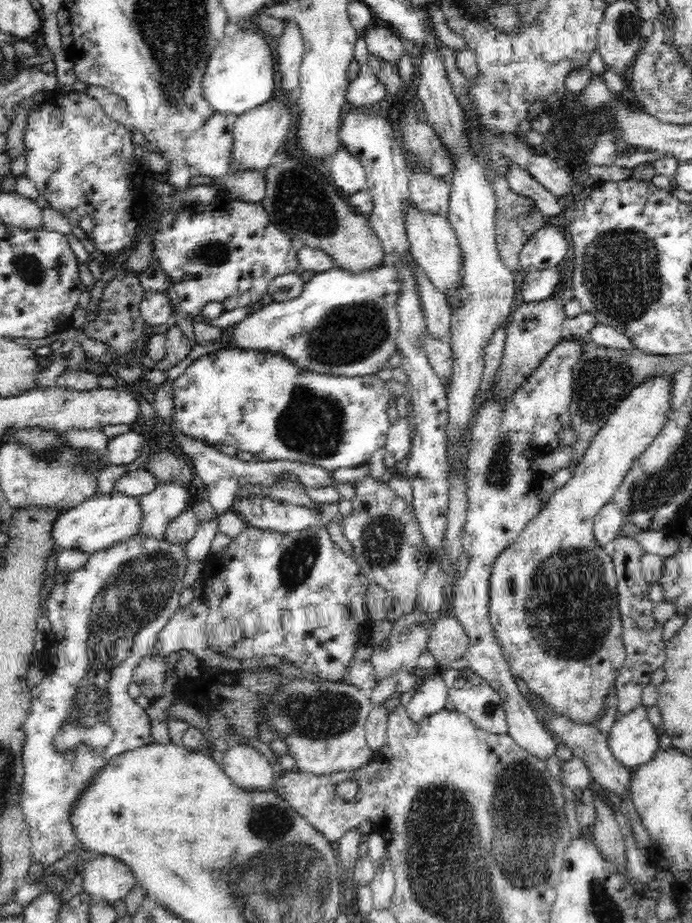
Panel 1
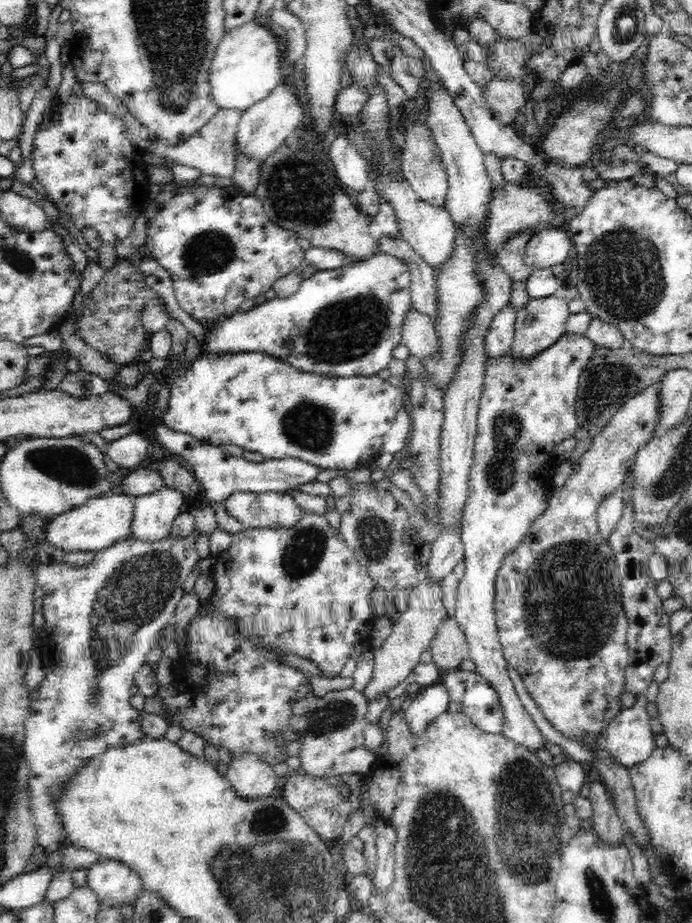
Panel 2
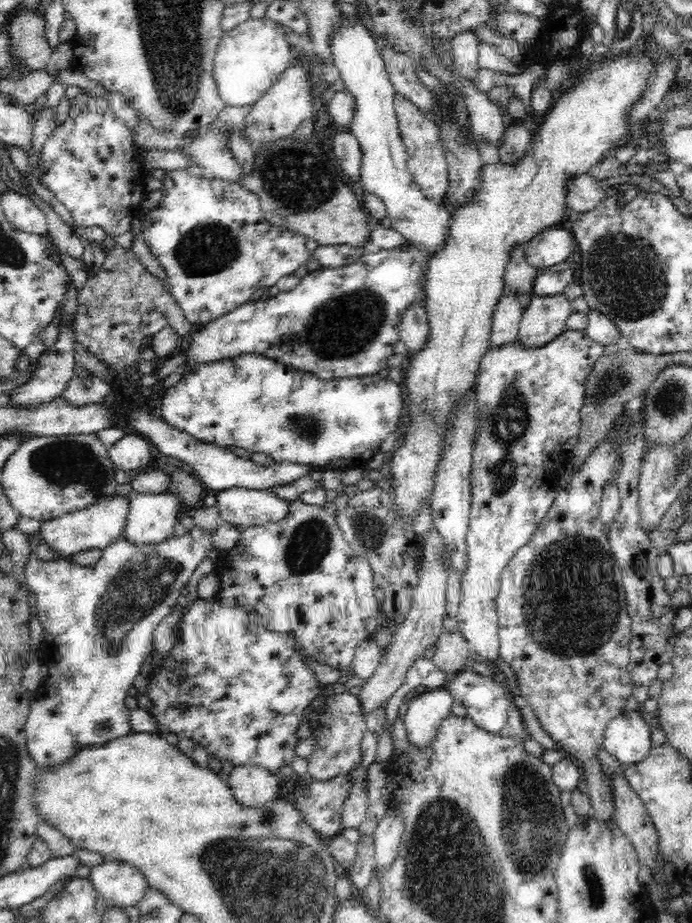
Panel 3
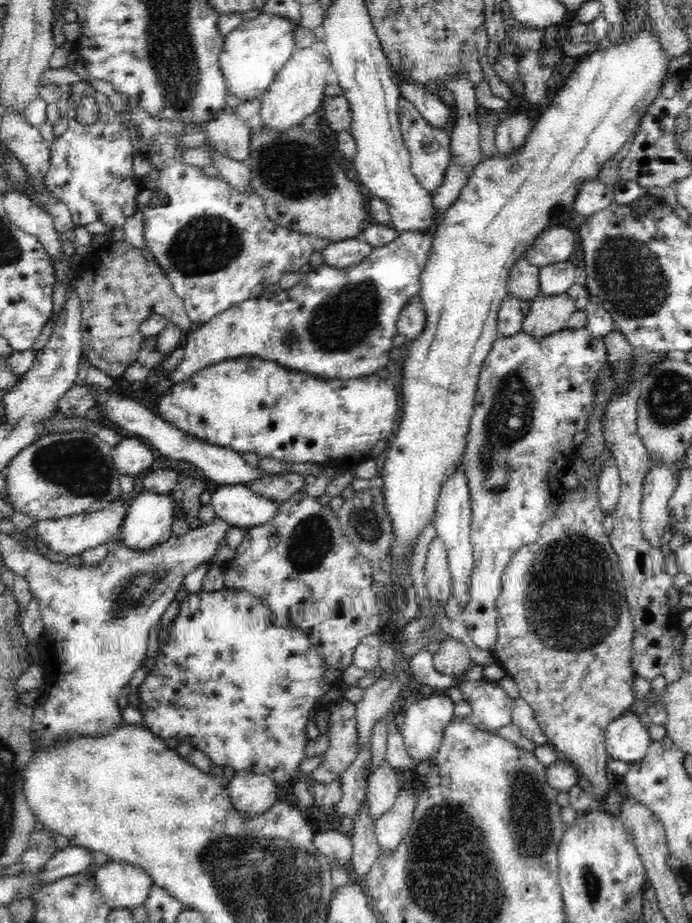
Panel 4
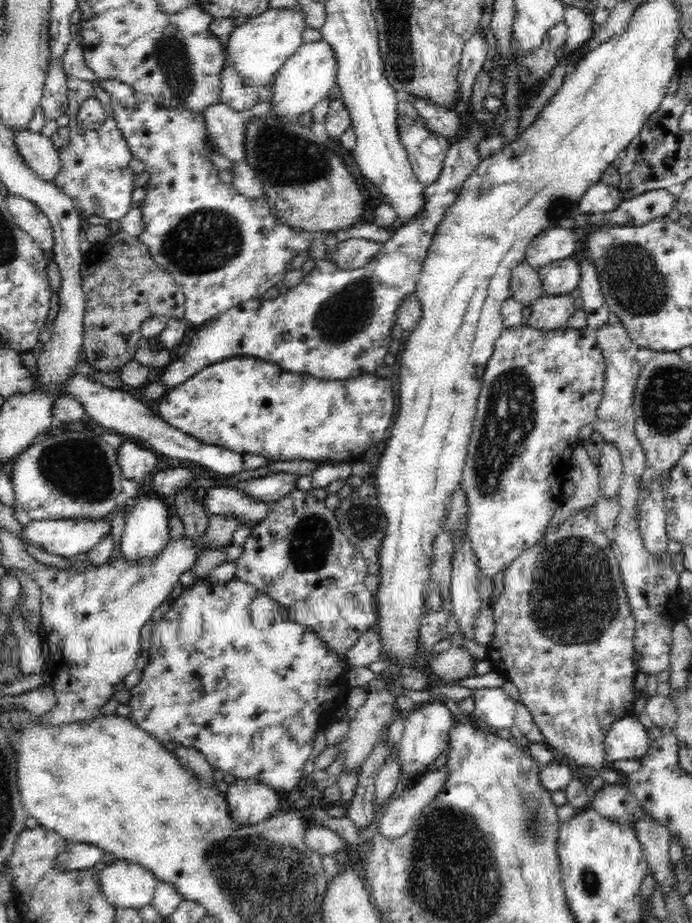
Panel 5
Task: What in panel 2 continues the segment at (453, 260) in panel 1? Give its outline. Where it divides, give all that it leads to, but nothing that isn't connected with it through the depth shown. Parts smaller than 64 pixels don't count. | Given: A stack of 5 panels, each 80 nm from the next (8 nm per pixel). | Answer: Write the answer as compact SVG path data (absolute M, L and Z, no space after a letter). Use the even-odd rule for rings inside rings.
M388 175L381 177L382 187L385 187L385 194L392 203L394 214L399 224L399 234L408 243L414 252L418 253L422 260L430 265L432 272L440 274L440 268L444 268L454 254L456 248L456 227L445 207L436 207L418 197L412 185L407 181L392 181Z

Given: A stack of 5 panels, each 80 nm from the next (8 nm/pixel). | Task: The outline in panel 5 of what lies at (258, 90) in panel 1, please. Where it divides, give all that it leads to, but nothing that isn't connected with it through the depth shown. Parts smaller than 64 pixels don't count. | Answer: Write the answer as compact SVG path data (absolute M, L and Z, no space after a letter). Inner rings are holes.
M300 4L288 10L270 7L258 16L248 17L231 32L226 42L227 50L224 50L226 60L238 70L244 85L265 86L275 79L286 60L303 44L302 34L306 27Z

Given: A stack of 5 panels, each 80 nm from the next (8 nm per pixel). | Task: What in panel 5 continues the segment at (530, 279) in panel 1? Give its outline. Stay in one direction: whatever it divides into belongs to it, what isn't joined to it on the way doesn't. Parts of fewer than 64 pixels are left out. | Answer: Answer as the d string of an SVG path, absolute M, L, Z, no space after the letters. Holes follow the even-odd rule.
M568 257L551 262L537 271L546 295L562 295L569 294L578 287L580 269L581 264Z

